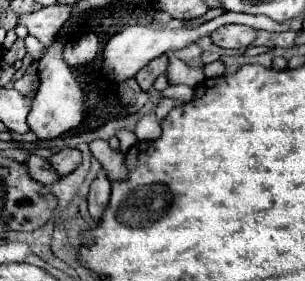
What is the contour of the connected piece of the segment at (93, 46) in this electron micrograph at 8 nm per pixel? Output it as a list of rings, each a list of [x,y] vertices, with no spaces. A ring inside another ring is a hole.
[[[84,34],[74,44],[66,44],[62,50],[62,58],[68,66],[86,66],[94,60],[98,52],[98,38],[96,34]]]

